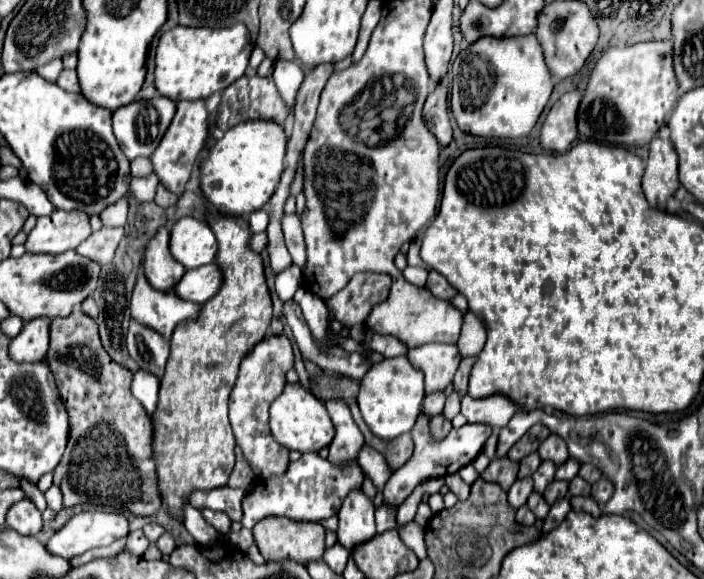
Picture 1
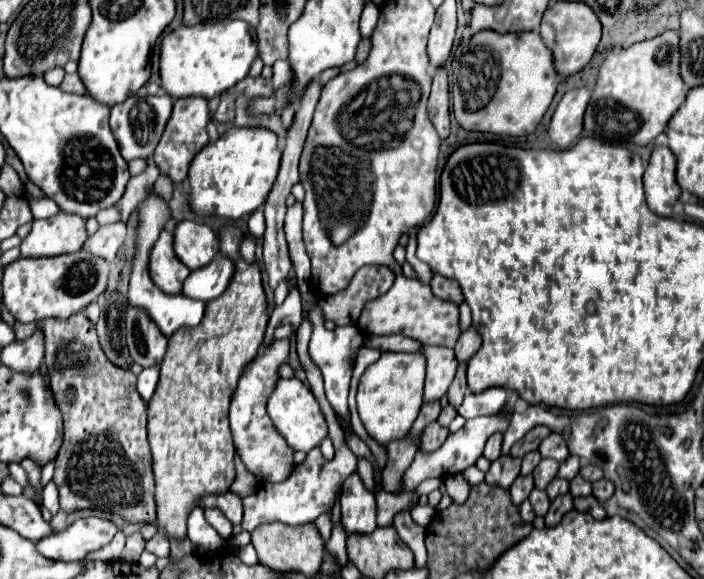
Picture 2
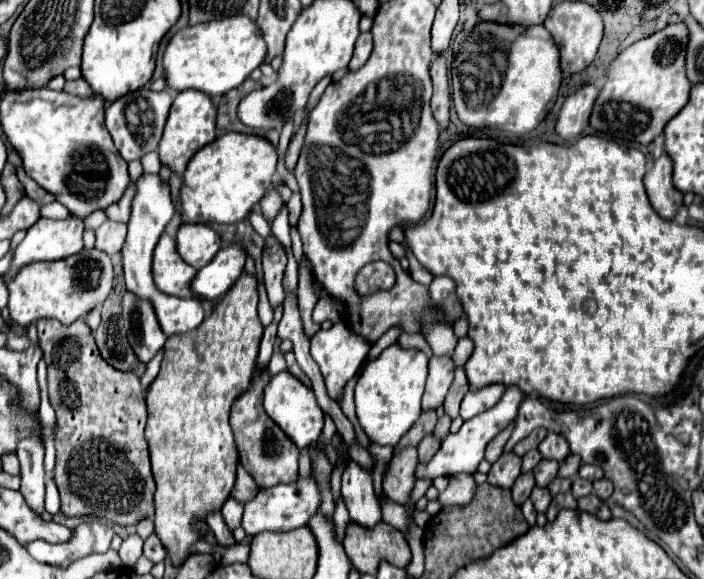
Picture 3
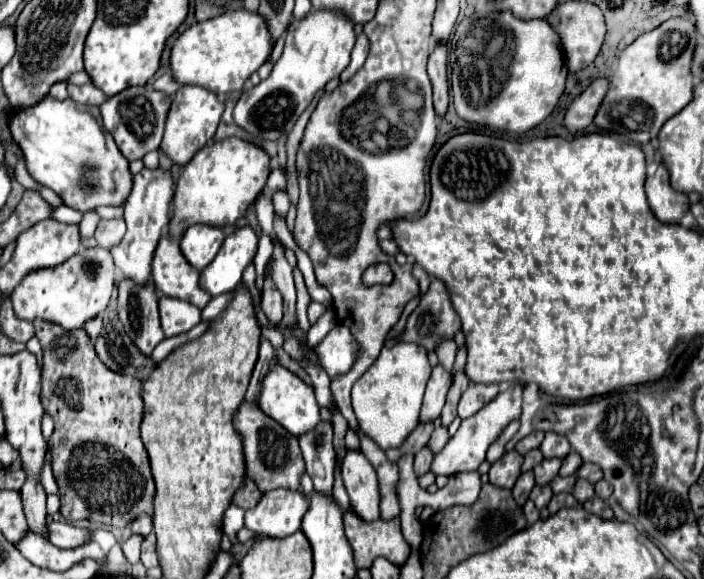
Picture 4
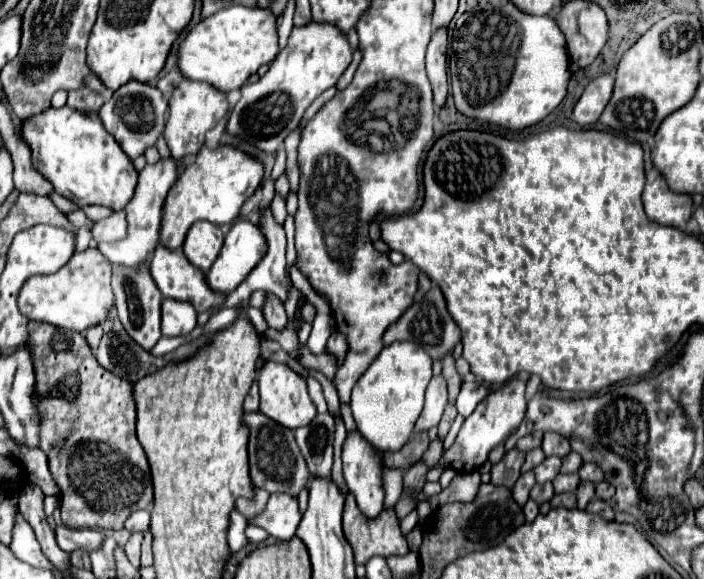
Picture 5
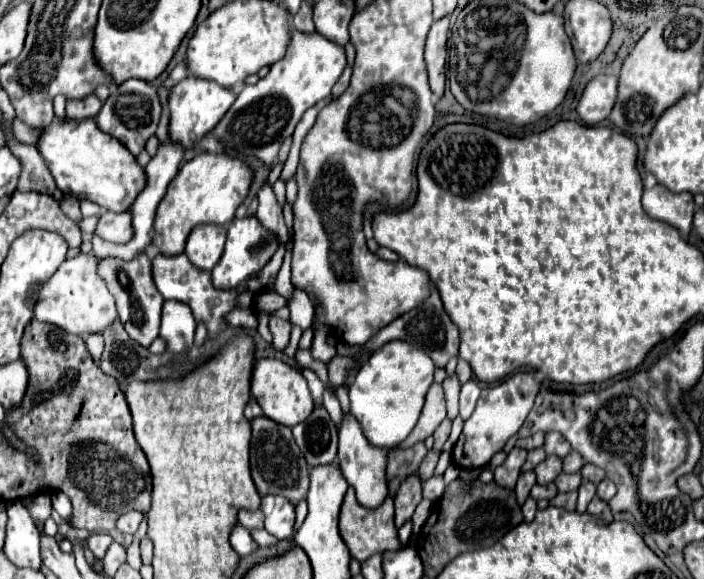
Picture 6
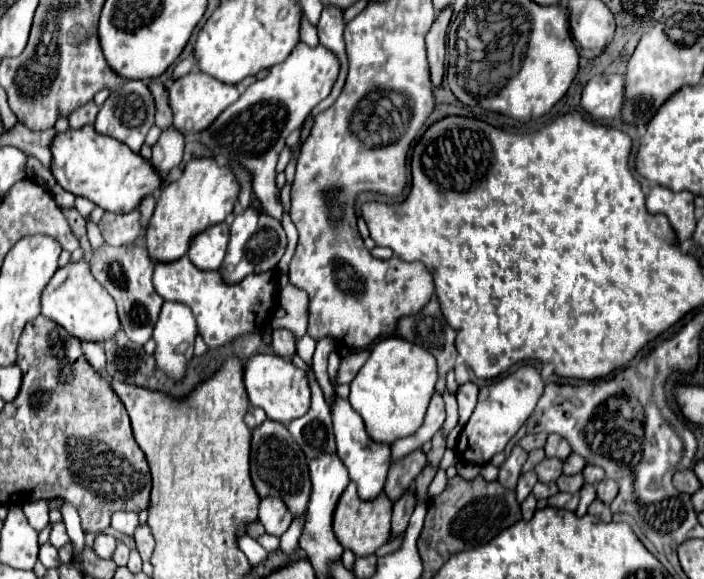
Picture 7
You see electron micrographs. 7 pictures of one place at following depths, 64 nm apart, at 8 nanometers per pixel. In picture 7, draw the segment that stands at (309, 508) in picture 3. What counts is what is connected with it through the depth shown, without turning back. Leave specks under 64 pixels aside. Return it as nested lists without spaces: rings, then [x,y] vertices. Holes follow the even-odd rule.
[[[262,498],[260,502],[260,522],[264,524],[268,534],[282,536],[292,524],[292,514],[278,498]]]

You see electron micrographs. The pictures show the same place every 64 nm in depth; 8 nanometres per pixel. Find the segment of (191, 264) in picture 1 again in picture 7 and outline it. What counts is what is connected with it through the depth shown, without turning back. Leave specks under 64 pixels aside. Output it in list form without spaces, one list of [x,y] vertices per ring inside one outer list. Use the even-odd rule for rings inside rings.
[[[226,222],[214,224],[204,232],[200,232],[196,240],[192,240],[188,258],[200,270],[220,270],[228,242],[230,242],[230,226]]]

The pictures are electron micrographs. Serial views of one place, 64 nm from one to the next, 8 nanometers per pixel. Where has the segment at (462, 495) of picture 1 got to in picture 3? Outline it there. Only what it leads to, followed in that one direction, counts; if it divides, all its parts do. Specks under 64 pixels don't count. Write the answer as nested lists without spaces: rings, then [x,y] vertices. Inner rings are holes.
[[[456,474],[450,478],[448,488],[440,492],[438,502],[442,506],[466,506],[476,494],[476,480],[472,474]]]

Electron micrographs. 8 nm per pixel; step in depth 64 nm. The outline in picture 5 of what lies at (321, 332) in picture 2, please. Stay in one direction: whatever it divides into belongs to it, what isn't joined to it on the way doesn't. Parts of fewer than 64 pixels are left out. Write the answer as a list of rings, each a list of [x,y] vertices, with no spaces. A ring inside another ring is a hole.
[[[334,332],[328,340],[328,354],[338,356],[338,364],[342,364],[346,352],[348,352],[348,342],[344,340],[344,336],[340,336],[340,332]]]

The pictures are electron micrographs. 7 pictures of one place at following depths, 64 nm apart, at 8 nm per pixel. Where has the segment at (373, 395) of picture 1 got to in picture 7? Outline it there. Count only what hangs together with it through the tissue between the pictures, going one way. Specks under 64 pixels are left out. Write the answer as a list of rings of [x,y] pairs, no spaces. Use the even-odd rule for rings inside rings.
[[[386,338],[374,346],[370,358],[350,382],[350,404],[362,416],[372,440],[392,444],[398,438],[412,436],[420,428],[436,380],[438,362],[428,350],[404,338]]]

